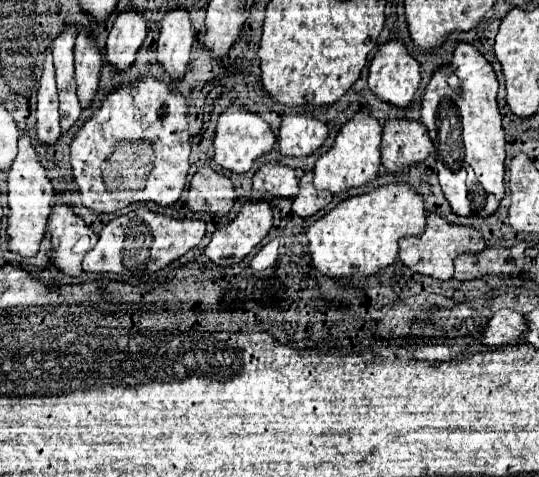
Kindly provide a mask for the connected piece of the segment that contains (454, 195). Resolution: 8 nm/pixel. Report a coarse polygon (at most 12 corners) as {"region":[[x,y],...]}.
{"region":[[457,42],[423,94],[421,122],[453,212],[473,210],[451,172],[471,164],[487,192],[505,194],[505,132],[497,76],[477,48]]}

